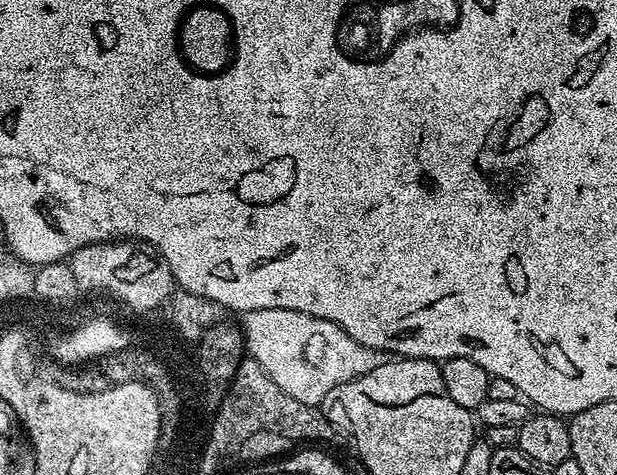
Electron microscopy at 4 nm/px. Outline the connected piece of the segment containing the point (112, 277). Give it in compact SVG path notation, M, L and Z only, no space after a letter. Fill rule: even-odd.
M109 240L78 248L70 259L77 288L84 294L105 294L132 310L159 311L174 294L174 279L166 260L135 240Z

